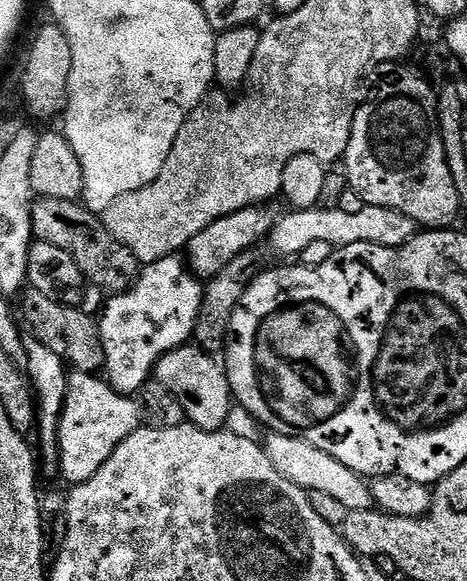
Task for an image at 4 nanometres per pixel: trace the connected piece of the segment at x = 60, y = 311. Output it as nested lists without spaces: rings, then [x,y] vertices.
[[[31,288],[25,289],[19,295],[18,301],[18,314],[22,319],[23,329],[36,338],[38,344],[46,344],[46,348],[50,348],[54,356],[58,356],[73,371],[81,374],[96,374],[103,367],[104,352],[100,348],[100,327],[93,315],[87,314],[83,308],[76,307],[75,310],[72,306],[64,306],[72,304],[42,296],[42,292]]]

